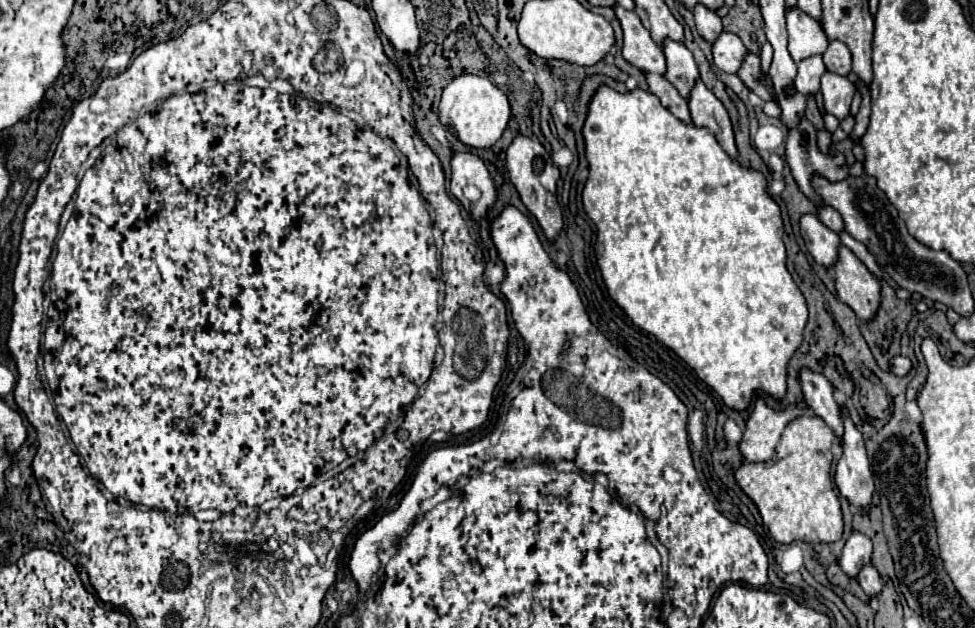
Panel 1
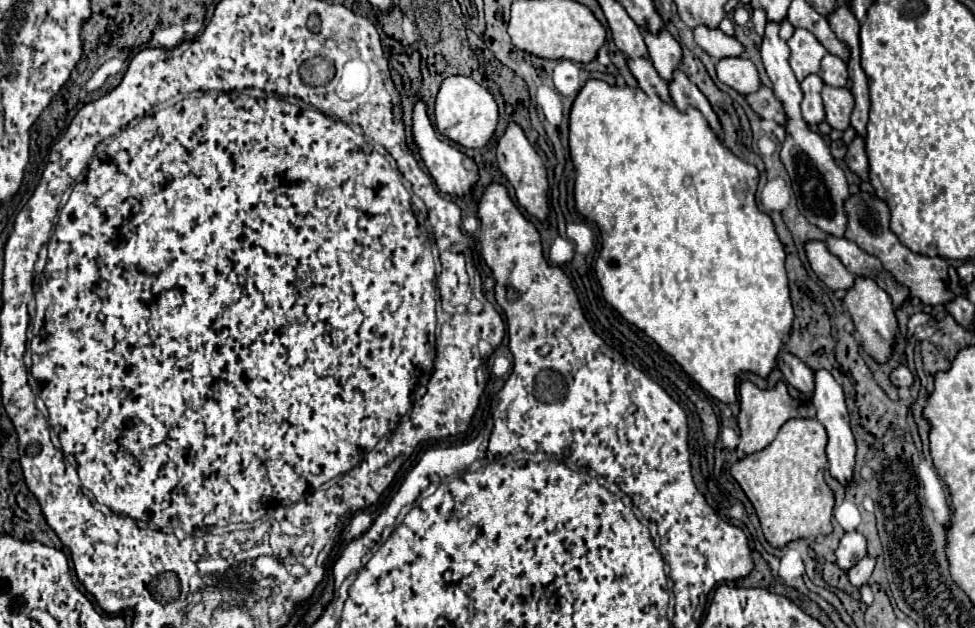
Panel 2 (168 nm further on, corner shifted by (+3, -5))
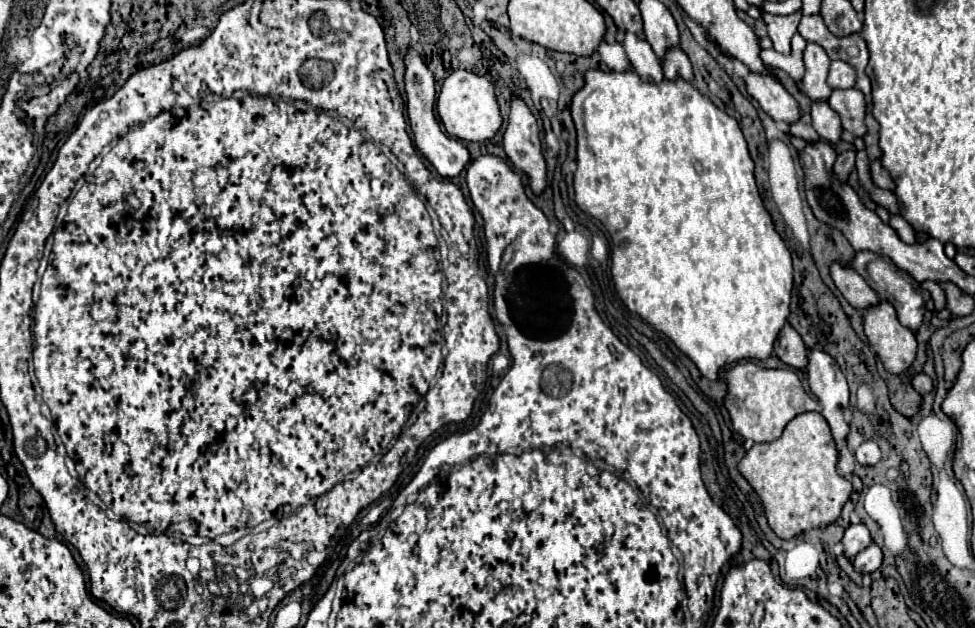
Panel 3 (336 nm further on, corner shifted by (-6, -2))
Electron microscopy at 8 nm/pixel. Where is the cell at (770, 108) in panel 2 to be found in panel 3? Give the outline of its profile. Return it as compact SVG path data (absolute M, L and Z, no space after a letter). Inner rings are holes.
M802 113L802 117L794 123L788 125L788 131L794 135L794 137L802 137L804 141L818 141L818 133L812 129L812 123L810 123L810 115L808 113Z

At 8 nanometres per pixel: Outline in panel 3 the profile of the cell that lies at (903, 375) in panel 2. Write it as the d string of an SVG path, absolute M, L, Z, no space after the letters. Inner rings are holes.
M916 373L912 377L912 387L920 393L920 395L926 395L932 391L932 379L926 375L926 373Z

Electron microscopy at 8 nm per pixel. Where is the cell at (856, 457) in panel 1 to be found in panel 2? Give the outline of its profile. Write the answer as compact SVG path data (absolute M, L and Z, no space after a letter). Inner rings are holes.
M815 370L813 372L815 378L815 390L811 394L811 404L817 410L817 420L825 426L829 442L827 442L827 460L829 460L829 472L833 478L837 478L841 484L849 482L853 478L853 468L855 468L855 438L851 434L849 428L849 414L845 408L845 396L843 396L843 388L835 382L835 378L831 376L831 372L827 370Z

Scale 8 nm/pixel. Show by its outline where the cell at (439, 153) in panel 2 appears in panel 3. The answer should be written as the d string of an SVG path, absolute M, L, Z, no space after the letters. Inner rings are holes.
M408 53L404 57L406 61L406 75L404 75L404 81L406 81L406 93L408 93L408 99L406 99L406 105L408 105L408 119L410 119L410 129L414 133L414 143L416 147L420 149L420 153L432 163L432 167L438 171L440 177L458 177L462 173L462 169L468 167L470 163L470 153L468 149L454 137L448 137L442 129L440 129L440 123L434 115L434 103L436 103L436 89L434 89L434 79L432 79L432 73L428 71L428 67L424 65L424 61L420 59L420 55L416 53Z

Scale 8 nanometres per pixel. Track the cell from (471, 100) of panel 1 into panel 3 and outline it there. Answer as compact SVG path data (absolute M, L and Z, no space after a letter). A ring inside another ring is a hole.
M456 69L452 75L444 79L436 107L438 107L438 117L444 123L448 135L464 141L476 141L476 143L488 141L498 133L502 125L502 115L496 103L494 85L488 79L464 69Z

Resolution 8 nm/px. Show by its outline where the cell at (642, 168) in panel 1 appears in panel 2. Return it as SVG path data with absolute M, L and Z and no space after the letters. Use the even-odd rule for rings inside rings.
M587 80L579 90L571 114L569 114L569 154L575 166L575 210L593 220L601 232L601 252L595 262L595 272L603 288L605 300L629 322L653 338L675 362L713 398L721 402L735 402L735 374L739 370L751 370L763 378L775 366L775 358L783 348L783 336L791 332L793 324L793 306L789 298L789 284L785 272L785 250L779 242L771 218L761 212L755 204L755 190L759 172L755 166L739 160L709 128L707 120L697 108L687 108L679 112L673 104L663 100L649 98L641 88L629 86L609 86L603 80Z

